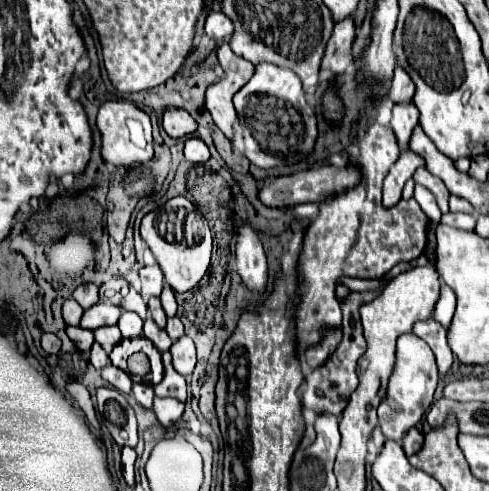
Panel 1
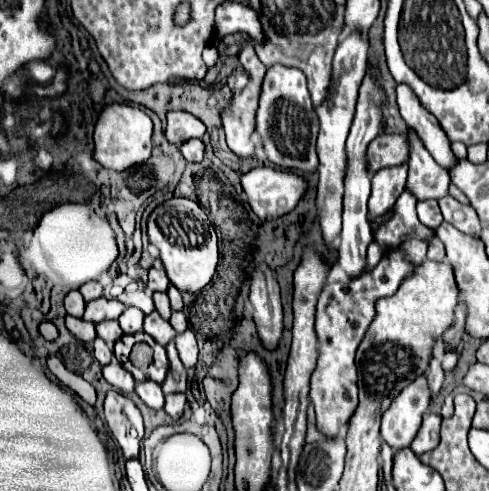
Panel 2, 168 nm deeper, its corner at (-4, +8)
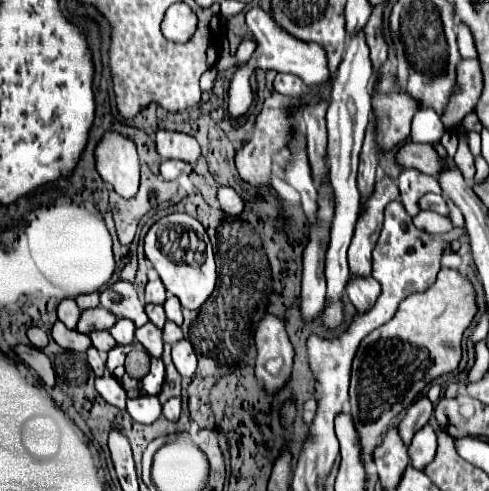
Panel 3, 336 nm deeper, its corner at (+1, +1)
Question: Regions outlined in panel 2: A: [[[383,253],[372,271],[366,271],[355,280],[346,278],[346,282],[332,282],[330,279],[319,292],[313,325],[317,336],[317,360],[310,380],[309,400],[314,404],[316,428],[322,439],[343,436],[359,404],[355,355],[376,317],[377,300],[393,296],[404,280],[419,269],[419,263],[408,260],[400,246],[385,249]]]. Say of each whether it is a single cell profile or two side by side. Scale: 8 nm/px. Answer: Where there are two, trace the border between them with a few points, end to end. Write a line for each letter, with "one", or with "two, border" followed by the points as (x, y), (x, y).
A: one

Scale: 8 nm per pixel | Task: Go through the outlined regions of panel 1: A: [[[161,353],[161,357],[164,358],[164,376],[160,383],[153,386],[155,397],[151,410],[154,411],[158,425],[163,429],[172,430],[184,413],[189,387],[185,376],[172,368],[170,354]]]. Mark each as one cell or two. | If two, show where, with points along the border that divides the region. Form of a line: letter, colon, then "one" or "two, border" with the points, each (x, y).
A: two, border (155, 397), (176, 397), (183, 403)

